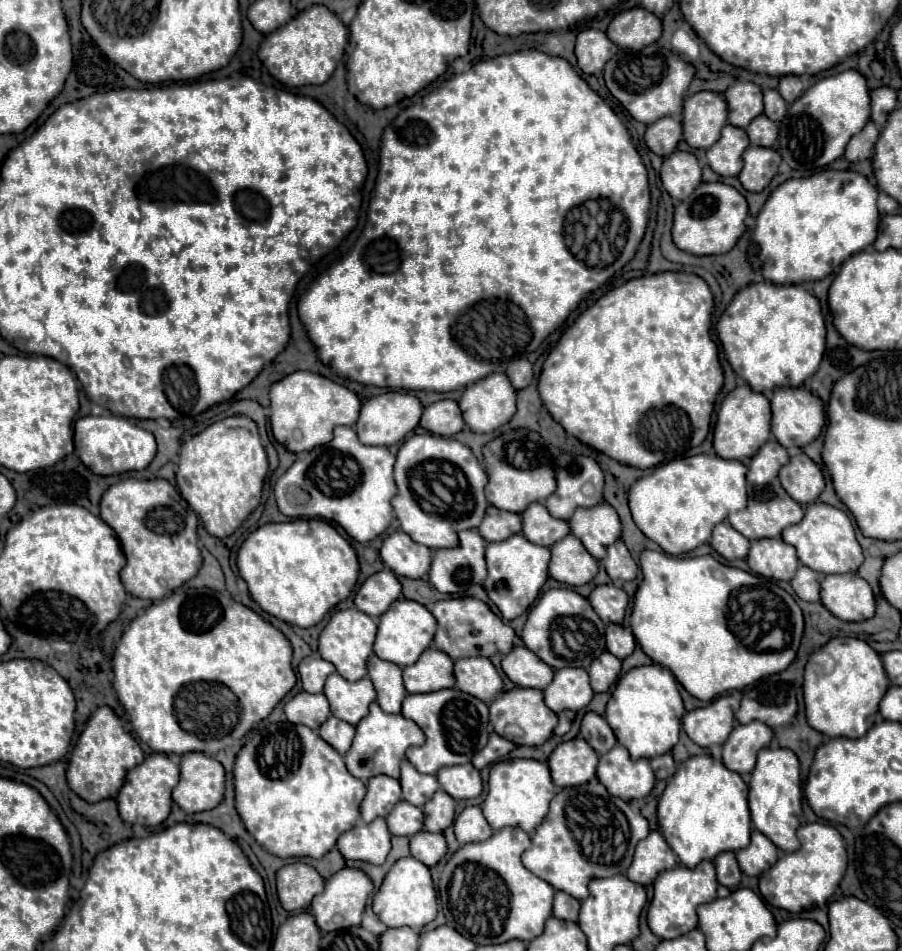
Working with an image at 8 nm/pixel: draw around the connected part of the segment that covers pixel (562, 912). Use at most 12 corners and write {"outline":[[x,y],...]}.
{"outline":[[563,891],[555,893],[553,917],[577,921],[579,901]]}

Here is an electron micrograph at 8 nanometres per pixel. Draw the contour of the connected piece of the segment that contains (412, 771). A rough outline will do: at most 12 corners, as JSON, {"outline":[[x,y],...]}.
{"outline":[[401,761],[403,799],[423,807],[439,789],[435,775]]}

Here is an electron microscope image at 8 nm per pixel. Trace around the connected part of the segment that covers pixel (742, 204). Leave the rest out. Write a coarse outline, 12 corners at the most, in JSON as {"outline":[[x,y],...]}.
{"outline":[[701,183],[675,207],[673,241],[719,255],[745,233],[747,199]]}

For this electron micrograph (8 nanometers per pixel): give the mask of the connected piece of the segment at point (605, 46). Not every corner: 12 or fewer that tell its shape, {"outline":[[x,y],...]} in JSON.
{"outline":[[599,29],[577,35],[575,55],[583,73],[599,73],[619,47]]}

